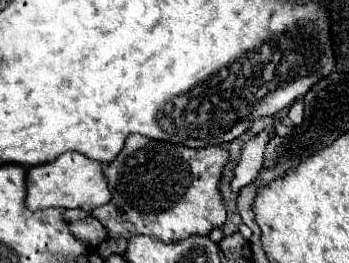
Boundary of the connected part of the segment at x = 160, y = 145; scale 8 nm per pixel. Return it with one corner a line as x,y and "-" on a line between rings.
130,135
120,155
104,167
112,201
108,205
96,207
92,215
108,229
110,237
134,237
134,235
154,235
162,241
178,241
190,235
208,235
210,229
224,225
226,209
224,199
220,195
220,181
226,163
230,161
230,153
222,147
204,147
192,149
184,145
172,145
164,141
154,141
142,135

